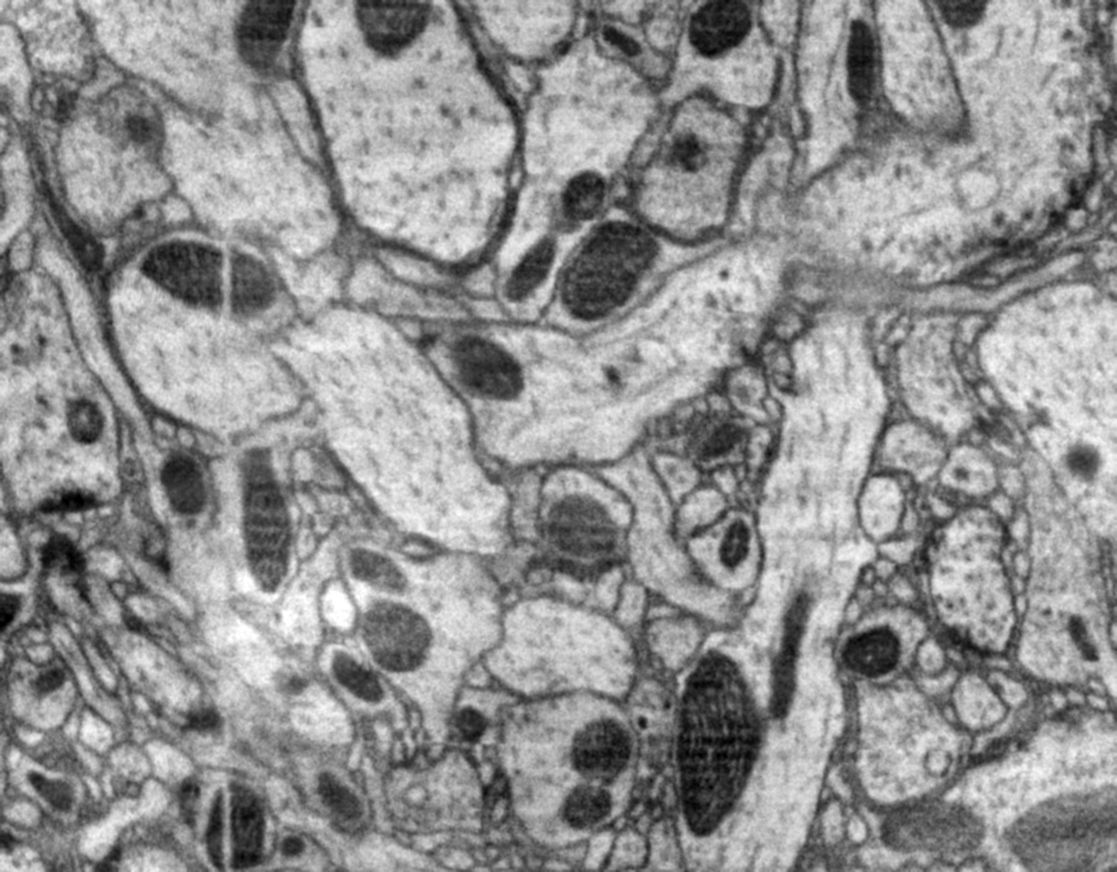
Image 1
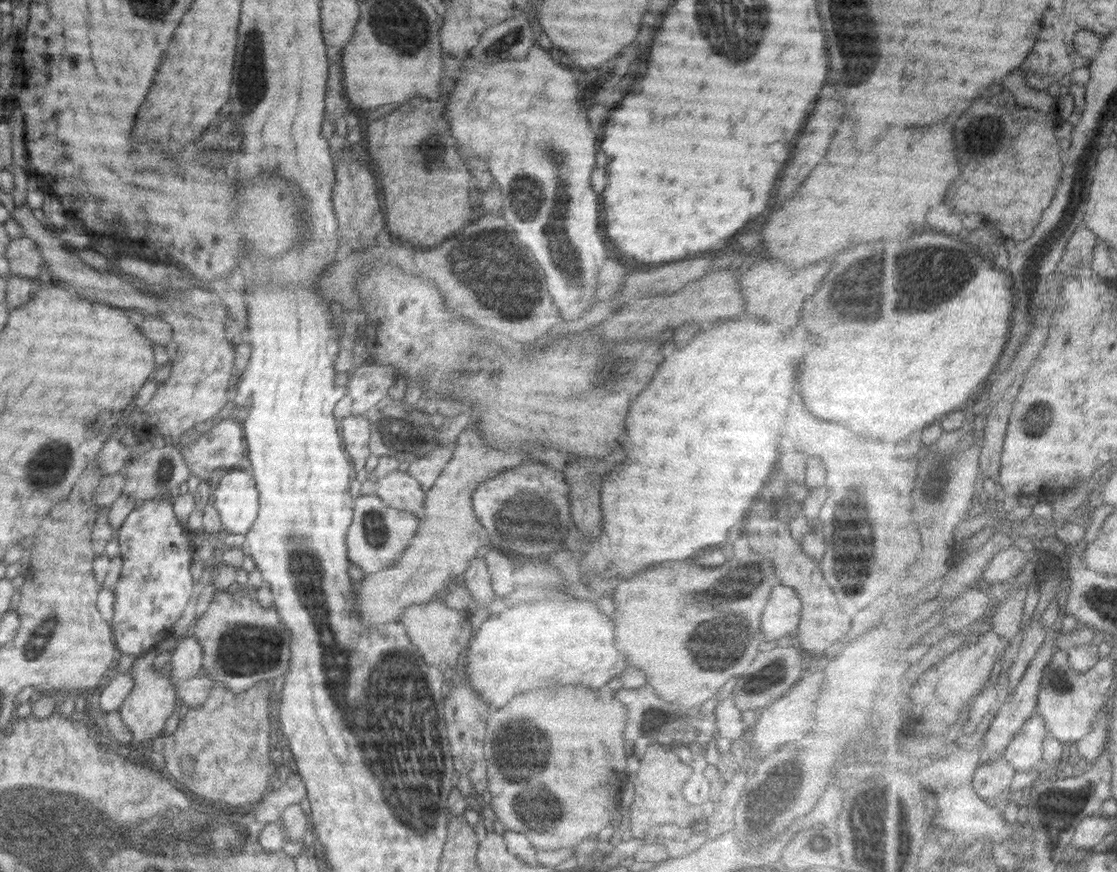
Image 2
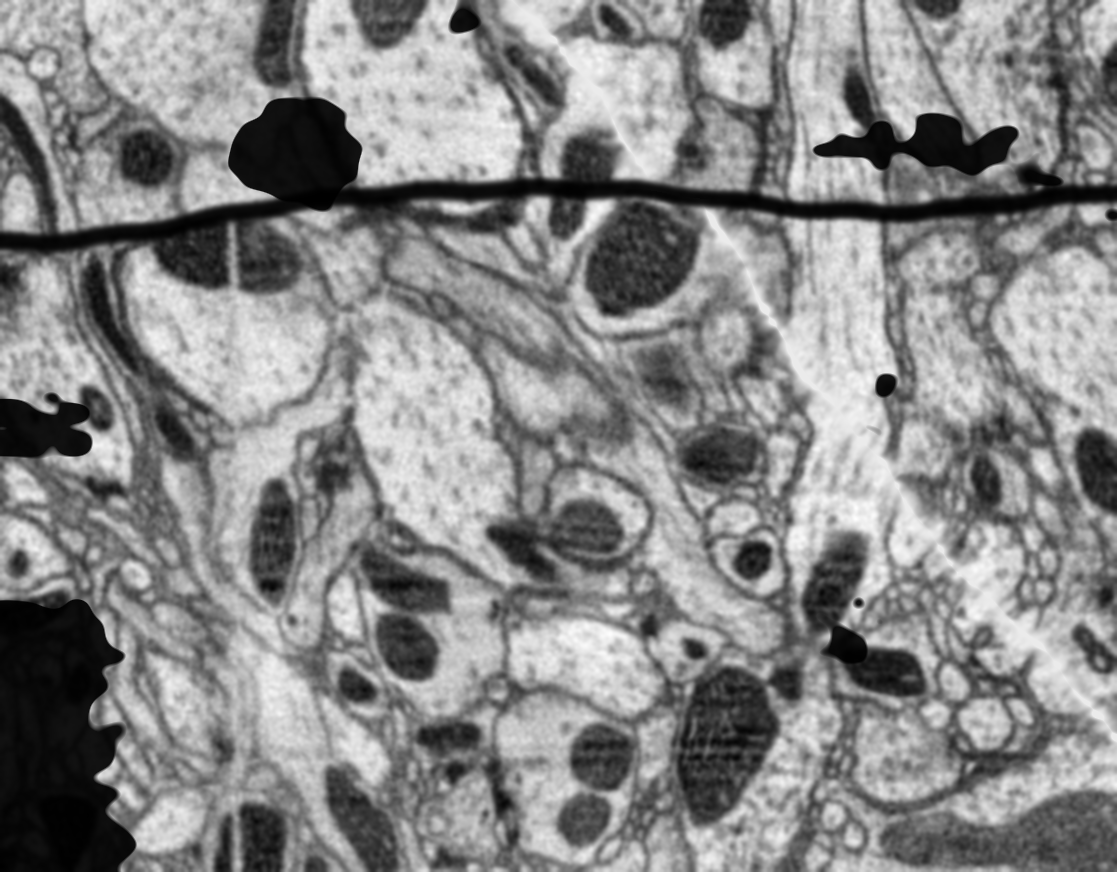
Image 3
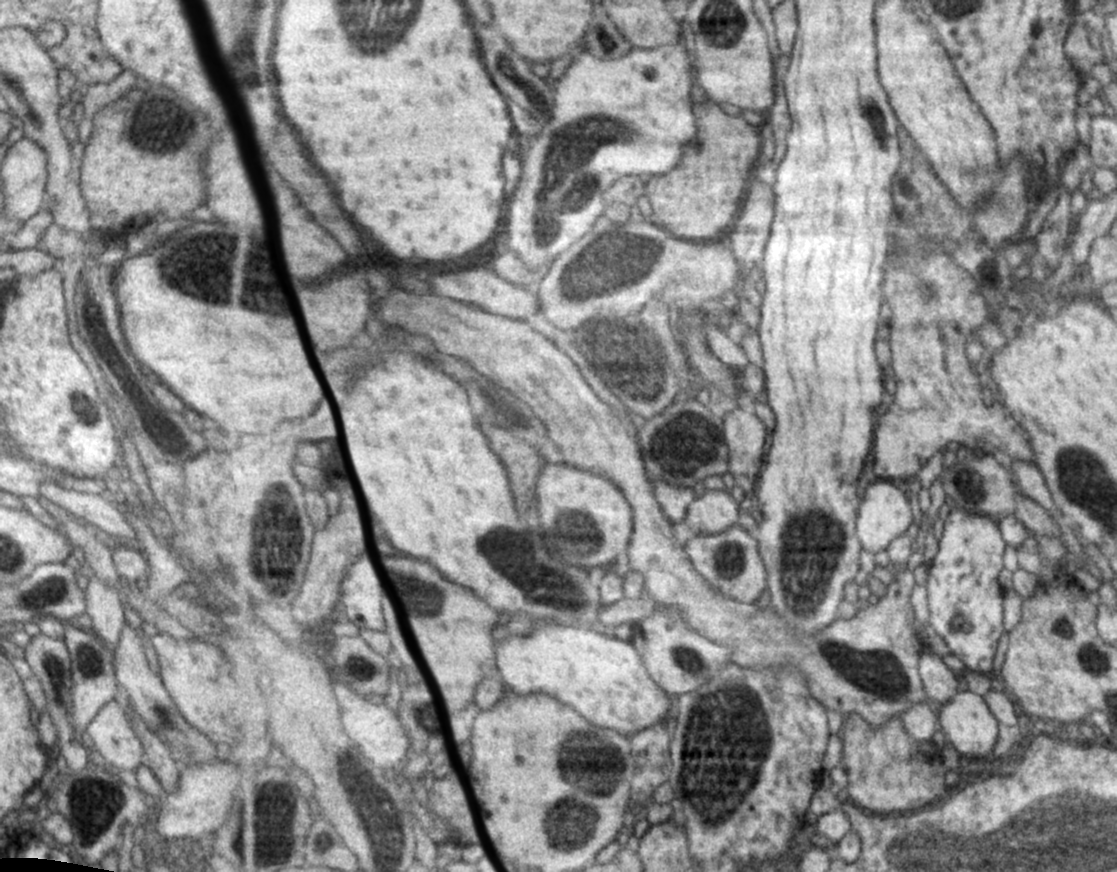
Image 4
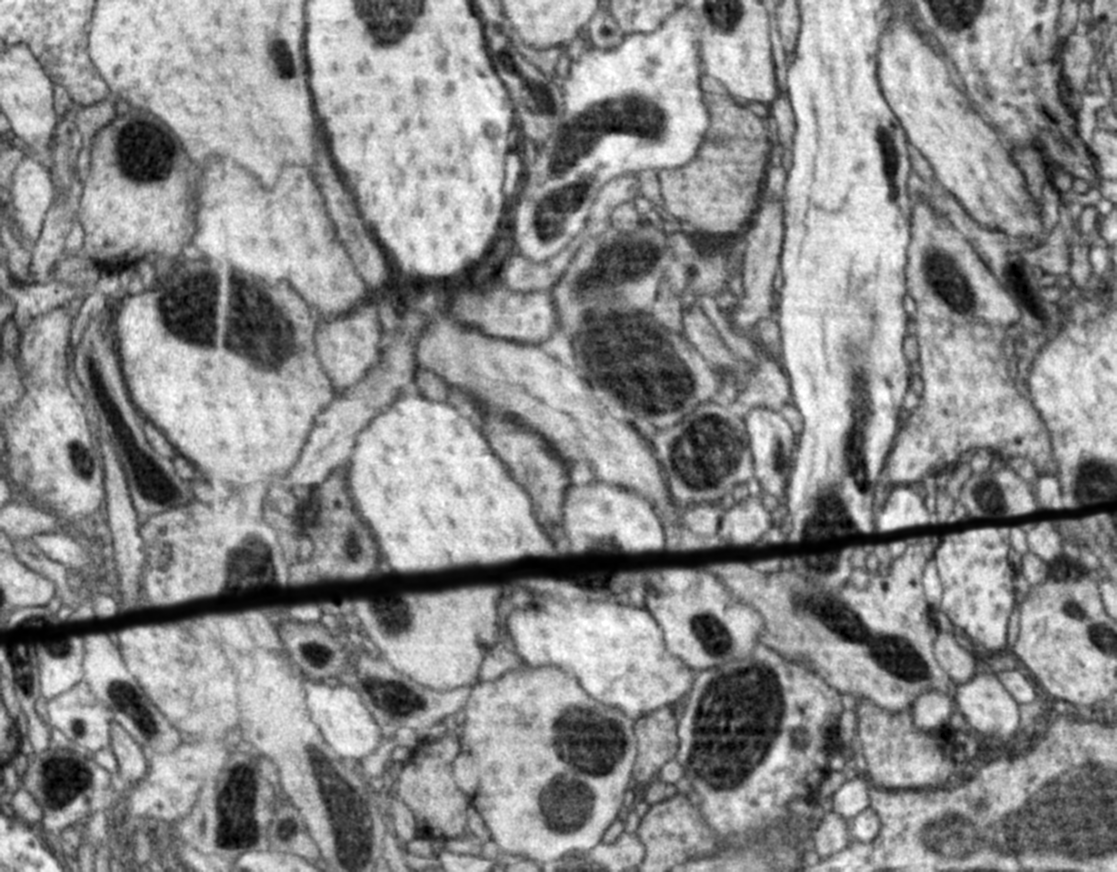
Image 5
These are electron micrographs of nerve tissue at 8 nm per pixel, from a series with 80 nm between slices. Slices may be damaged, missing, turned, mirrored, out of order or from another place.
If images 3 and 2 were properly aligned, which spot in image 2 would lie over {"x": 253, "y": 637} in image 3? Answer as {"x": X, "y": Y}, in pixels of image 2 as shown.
{"x": 876, "y": 632}

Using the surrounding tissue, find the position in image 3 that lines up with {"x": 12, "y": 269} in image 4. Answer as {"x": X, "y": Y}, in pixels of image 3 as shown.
{"x": 20, "y": 259}

